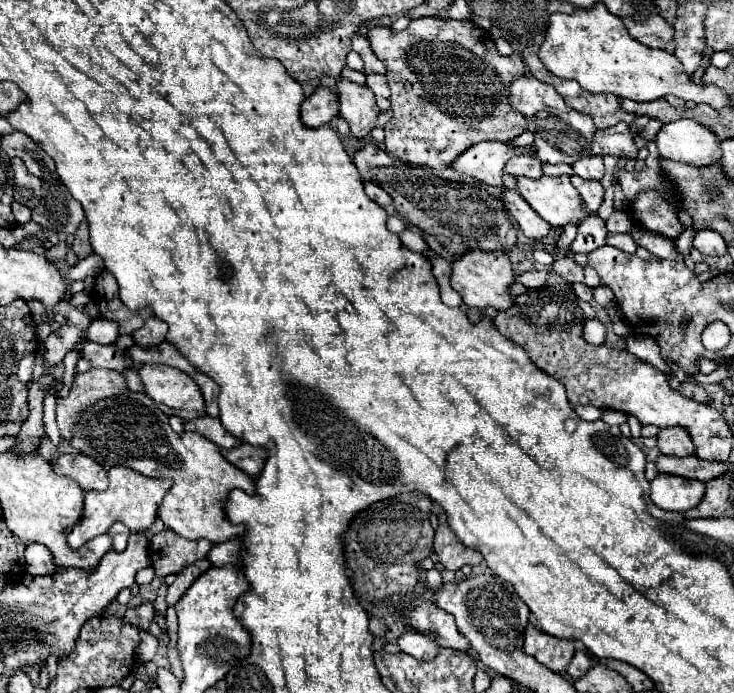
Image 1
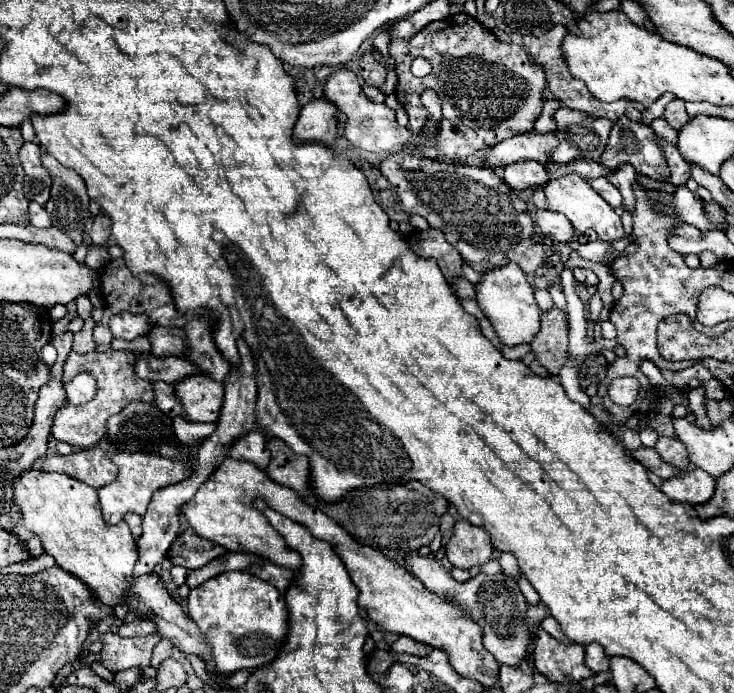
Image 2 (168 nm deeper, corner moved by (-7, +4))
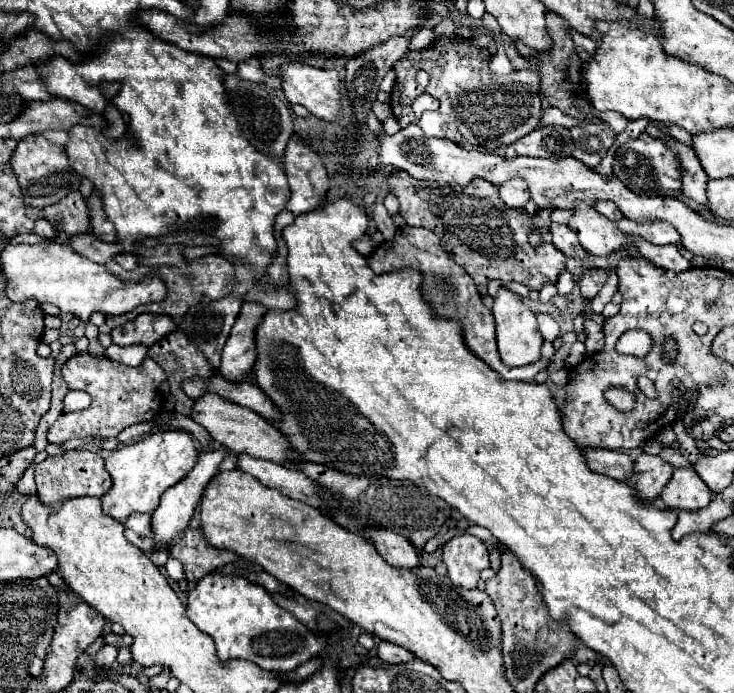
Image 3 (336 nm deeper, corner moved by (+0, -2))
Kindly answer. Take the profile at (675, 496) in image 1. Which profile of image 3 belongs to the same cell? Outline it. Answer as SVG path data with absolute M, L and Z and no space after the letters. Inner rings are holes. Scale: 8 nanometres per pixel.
M693 466L675 468L661 498L673 510L699 510L711 502L713 492L697 478Z

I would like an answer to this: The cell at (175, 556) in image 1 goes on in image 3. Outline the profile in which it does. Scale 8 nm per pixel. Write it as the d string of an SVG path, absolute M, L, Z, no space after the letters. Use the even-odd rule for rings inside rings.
M199 528L187 530L183 538L169 548L169 556L177 558L183 564L189 582L199 582L205 574L211 574L213 570L227 566L239 558L237 554L211 546Z

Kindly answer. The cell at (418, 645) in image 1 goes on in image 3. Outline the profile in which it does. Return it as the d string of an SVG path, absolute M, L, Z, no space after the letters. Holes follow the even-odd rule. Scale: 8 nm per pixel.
M381 642L377 646L377 656L387 664L405 664L405 662L411 662L415 658L409 650L401 648L397 644L391 644L391 642Z

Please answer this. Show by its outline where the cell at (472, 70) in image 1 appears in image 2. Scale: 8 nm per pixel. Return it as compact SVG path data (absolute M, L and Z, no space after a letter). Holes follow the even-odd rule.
M456 14L452 20L438 20L424 26L408 40L392 38L388 52L396 60L396 98L410 118L406 128L412 134L418 136L424 124L428 124L428 112L420 100L422 92L432 88L442 100L442 124L436 136L430 136L422 146L414 146L416 154L422 154L424 148L438 148L440 158L464 160L476 150L530 132L542 112L542 92L546 86L544 70L530 62L522 46L498 40L494 32L472 16ZM414 58L426 58L432 64L432 72L426 78L416 78L410 72Z

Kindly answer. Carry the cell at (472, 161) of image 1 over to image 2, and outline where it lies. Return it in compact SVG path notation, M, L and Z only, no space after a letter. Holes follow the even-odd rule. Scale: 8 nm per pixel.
M524 132L524 134L516 134L508 140L502 140L500 144L492 146L486 154L486 162L490 166L506 166L518 160L538 160L538 162L546 163L546 152L552 152L558 146L556 136L550 134L536 134L532 132Z

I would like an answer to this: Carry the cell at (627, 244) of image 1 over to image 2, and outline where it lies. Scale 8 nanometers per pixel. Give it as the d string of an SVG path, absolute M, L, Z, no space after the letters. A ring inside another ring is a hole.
M566 174L562 178L546 182L542 190L544 190L546 202L548 202L548 210L564 214L572 222L572 226L578 234L586 234L588 230L594 230L598 234L598 238L604 242L616 242L616 240L624 238L624 228L622 228L620 216L608 206L608 202L600 194L596 194L586 184L584 178L580 178L576 174Z

